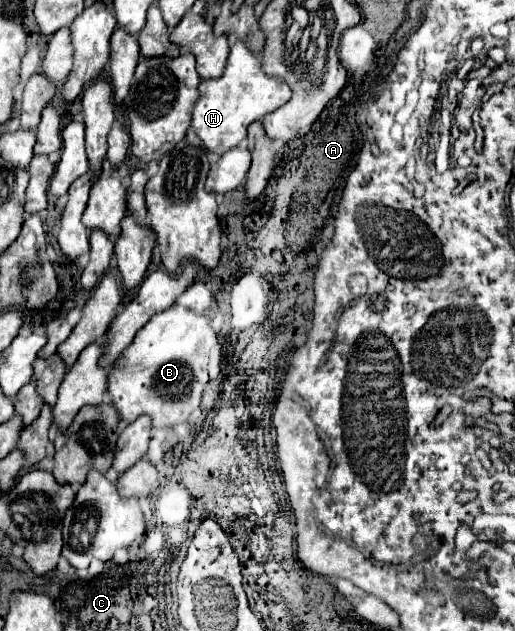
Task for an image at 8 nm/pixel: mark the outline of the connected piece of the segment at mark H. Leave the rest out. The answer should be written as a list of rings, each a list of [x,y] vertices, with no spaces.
[[[234,40],[230,46],[224,74],[216,80],[202,80],[198,92],[200,96],[194,102],[190,126],[202,140],[202,146],[218,156],[240,146],[246,140],[246,128],[252,122],[262,120],[266,114],[284,106],[292,96],[292,90],[284,80],[266,76],[262,72],[260,54],[252,54],[240,40]]]

